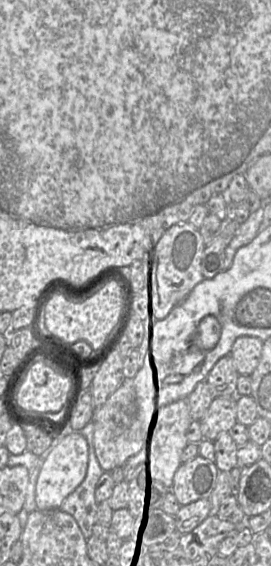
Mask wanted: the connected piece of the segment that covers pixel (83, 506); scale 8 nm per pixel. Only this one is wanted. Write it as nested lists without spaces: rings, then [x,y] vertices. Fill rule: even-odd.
[[[88,423],[84,429],[75,432],[80,432],[88,443],[87,473],[83,482],[65,498],[58,509],[71,515],[77,522],[83,536],[88,539],[92,534],[92,527],[96,524],[99,504],[95,499],[95,488],[104,471],[95,454],[92,423]]]

